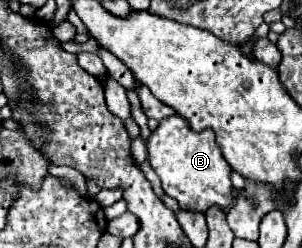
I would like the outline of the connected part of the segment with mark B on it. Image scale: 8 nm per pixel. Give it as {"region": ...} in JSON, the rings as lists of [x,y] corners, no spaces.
{"region":[[[177,114],[159,122],[159,128],[151,132],[147,142],[149,162],[161,178],[163,192],[175,198],[181,210],[205,214],[211,206],[227,210],[233,206],[231,166],[223,158],[213,130],[193,132],[189,122]]]}

